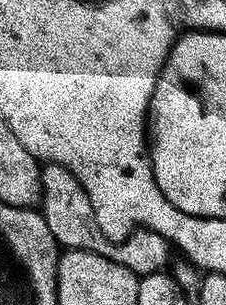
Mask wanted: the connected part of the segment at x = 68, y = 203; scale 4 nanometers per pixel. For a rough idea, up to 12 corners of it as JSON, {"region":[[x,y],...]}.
{"region":[[56,163],[41,171],[41,212],[63,249],[101,249],[137,276],[173,248],[136,229],[93,234],[89,193]]}

